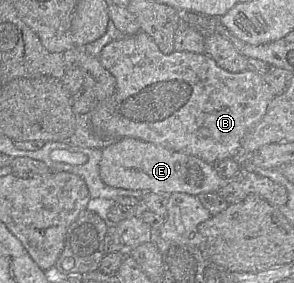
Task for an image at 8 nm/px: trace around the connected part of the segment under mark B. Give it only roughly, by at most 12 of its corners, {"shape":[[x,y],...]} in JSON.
{"shape":[[145,32],[105,45],[116,79],[87,114],[213,165],[237,159],[275,97],[263,74],[163,54]]}

